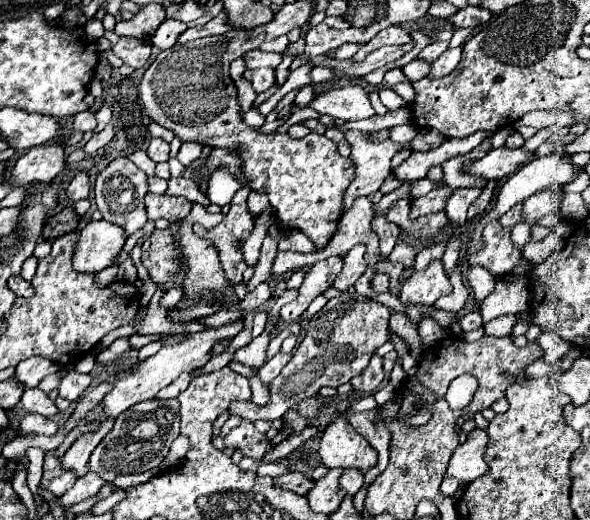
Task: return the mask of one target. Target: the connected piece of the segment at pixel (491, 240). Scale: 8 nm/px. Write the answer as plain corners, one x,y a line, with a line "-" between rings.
490,221
482,231
482,249
468,257
470,267
484,267
494,277
504,277
504,271
514,271
524,261
522,249
510,239
510,227
502,227
500,221

